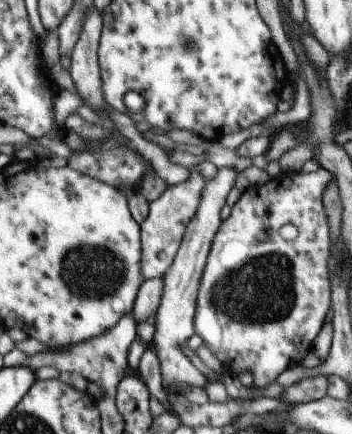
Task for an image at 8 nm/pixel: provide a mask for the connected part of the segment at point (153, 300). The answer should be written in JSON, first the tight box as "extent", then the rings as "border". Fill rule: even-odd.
{"extent":[132,277,164,325],"border":[[[162,277],[148,279],[142,283],[132,307],[132,317],[134,317],[136,325],[146,322],[150,316],[157,315],[162,293],[164,293]]]}

